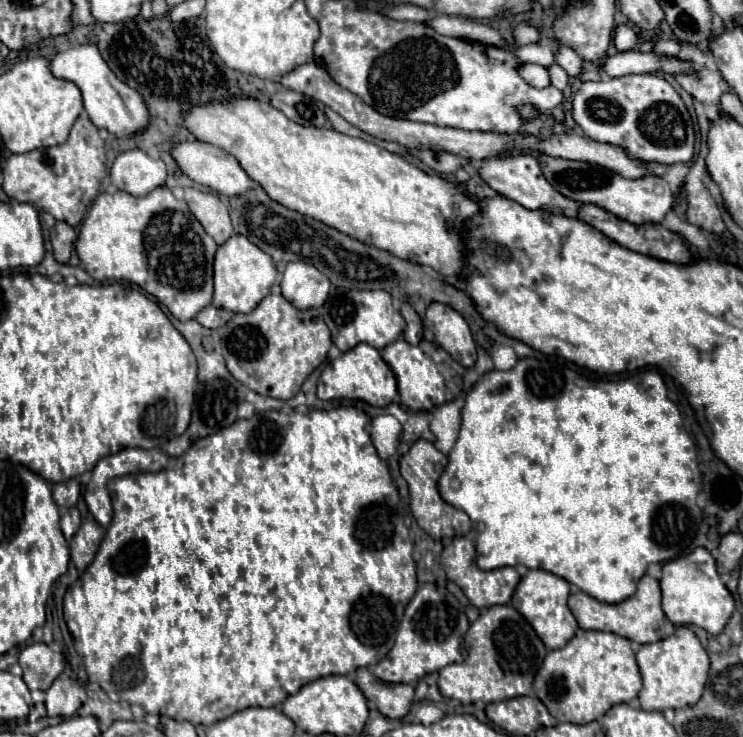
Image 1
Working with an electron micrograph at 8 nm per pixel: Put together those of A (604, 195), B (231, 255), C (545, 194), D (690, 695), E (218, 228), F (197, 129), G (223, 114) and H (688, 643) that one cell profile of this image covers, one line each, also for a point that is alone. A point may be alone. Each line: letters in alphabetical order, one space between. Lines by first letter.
A
B
C
D H
E
F G

